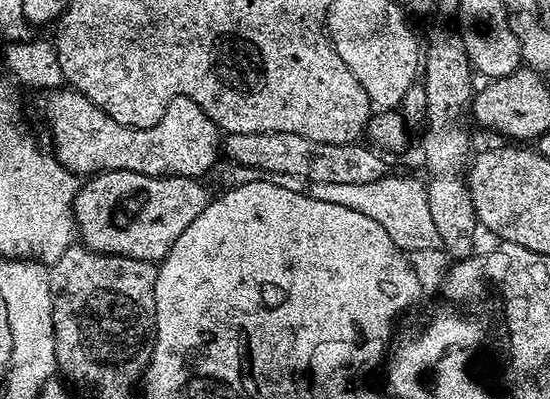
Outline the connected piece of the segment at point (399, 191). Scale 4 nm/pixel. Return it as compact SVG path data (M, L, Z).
M386 175L373 183L315 183L309 185L307 192L315 199L336 203L366 215L383 227L391 241L399 246L402 252L439 251L442 238L439 237L429 210L426 184L420 179L411 177L393 177Z

